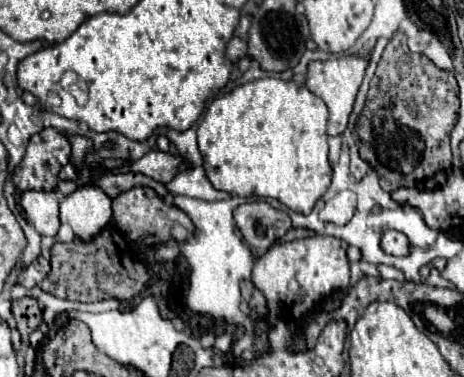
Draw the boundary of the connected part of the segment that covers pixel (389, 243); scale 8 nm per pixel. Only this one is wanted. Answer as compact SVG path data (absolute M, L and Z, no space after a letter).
M387 230L383 236L381 236L381 250L385 254L393 254L393 256L403 256L407 254L409 250L409 242L407 242L407 236L397 232L397 230Z

